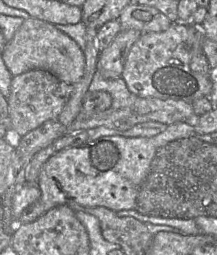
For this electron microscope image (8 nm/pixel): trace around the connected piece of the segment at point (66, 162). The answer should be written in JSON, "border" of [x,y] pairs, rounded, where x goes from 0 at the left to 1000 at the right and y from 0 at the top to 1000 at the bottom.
{"border":[[[894,475],[816,478],[774,490],[747,522],[705,537],[594,541],[553,529],[461,537],[442,533],[438,518],[424,518],[424,537],[410,533],[392,561],[272,592],[198,647],[171,714],[189,773],[106,827],[97,847],[74,859],[74,882],[157,871],[230,820],[313,796],[355,796],[387,812],[484,812],[525,831],[627,824],[641,741],[687,678],[719,596],[779,557],[899,529],[917,525],[903,525]]]}

